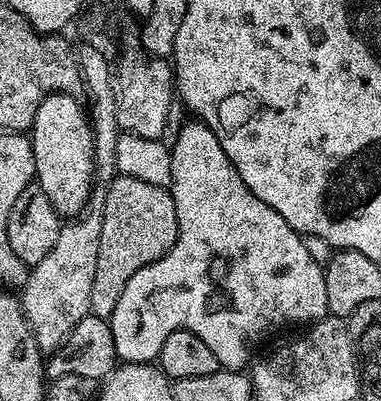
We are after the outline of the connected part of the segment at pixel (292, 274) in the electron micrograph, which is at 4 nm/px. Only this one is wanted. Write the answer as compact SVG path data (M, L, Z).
M190 121L180 128L175 143L171 142L169 146L172 160L172 178L169 189L173 196L173 204L177 208L177 240L173 244L173 248L169 248L169 252L165 252L165 256L161 256L161 260L153 260L153 264L141 268L141 272L133 272L129 284L125 284L125 292L121 292L121 300L117 300L117 308L113 308L109 319L113 332L113 348L116 359L120 363L154 363L161 352L161 344L165 344L165 339L169 337L169 332L188 330L201 336L201 340L213 352L213 356L217 356L222 369L243 370L252 361L251 353L254 352L255 345L274 326L283 326L286 322L310 324L318 322L320 318L328 317L323 266L317 260L313 260L313 256L309 256L309 248L305 248L303 243L304 235L298 234L280 214L273 212L273 208L269 208L269 204L265 204L265 200L257 200L257 196L253 196L253 192L249 192L245 180L241 180L241 172L237 172L237 168L233 168L233 160L229 160L229 156L225 156L225 148L221 148L221 140L217 140L217 136L213 136L211 129L204 122Z

